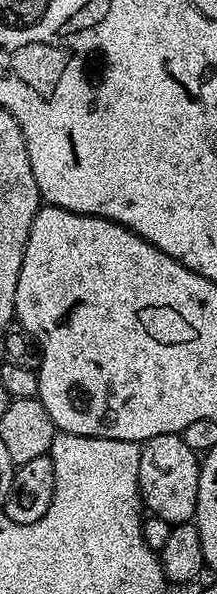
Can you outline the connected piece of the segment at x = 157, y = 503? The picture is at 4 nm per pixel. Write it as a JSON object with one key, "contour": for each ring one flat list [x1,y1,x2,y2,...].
{"contour":[[181,434,157,435,141,444,141,448,138,488,145,510,153,518,163,519,172,525,191,522,198,500,199,456,184,445]]}

